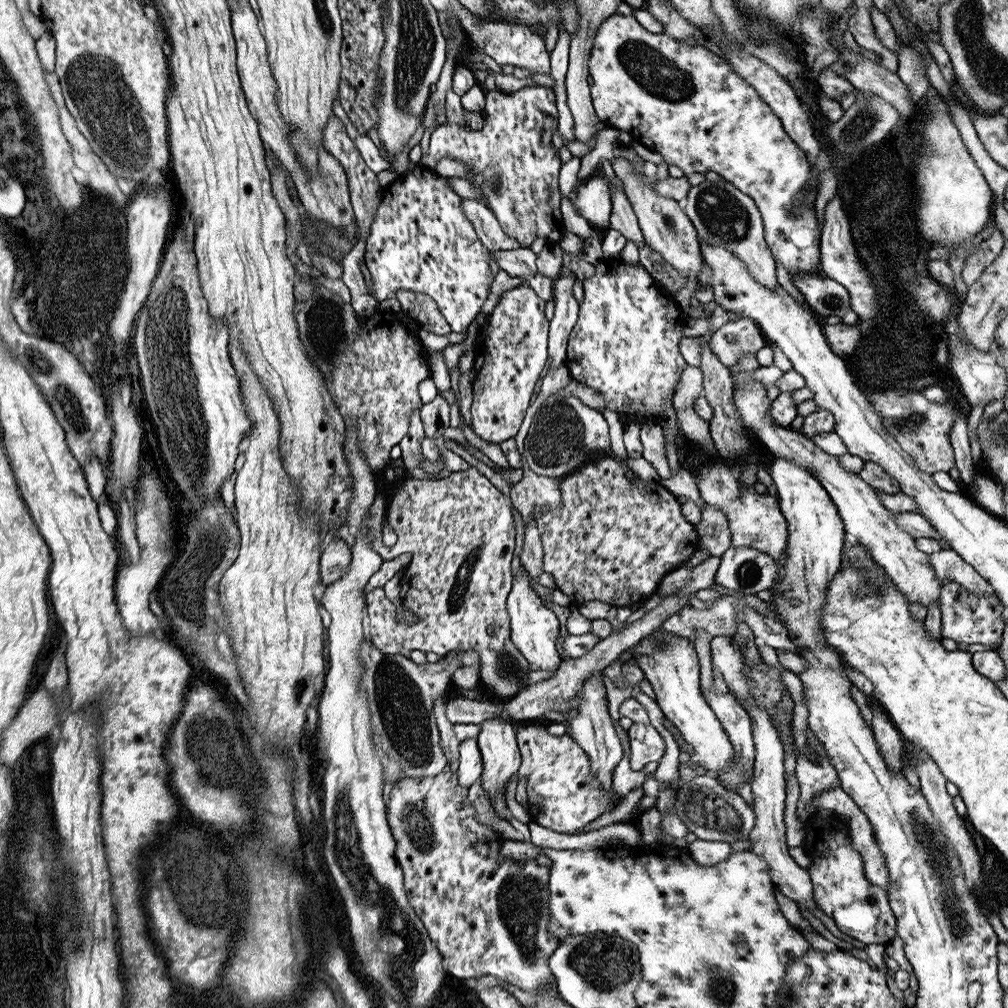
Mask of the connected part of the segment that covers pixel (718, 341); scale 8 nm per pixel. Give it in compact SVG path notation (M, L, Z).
M739 318L735 322L727 322L721 326L709 340L709 350L725 368L733 368L743 356L755 354L765 348L769 340L749 318Z

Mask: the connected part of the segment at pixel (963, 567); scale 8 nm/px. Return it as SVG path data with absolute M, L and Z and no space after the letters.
M941 550L929 556L931 560L931 570L935 574L935 580L941 582L941 586L945 582L957 582L961 584L965 590L973 592L977 598L987 598L991 596L995 590L993 586L983 580L973 568L971 564L967 564L955 550Z

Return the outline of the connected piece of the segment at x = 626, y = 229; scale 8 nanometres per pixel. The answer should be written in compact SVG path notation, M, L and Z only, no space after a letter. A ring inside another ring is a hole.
M611 186L611 200L613 200L613 214L609 216L609 230L619 230L629 242L633 242L637 248L647 246L641 224L637 222L637 216L633 212L631 202L627 196L621 196L615 186Z

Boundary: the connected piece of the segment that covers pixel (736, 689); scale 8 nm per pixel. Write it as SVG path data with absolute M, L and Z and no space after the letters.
M717 636L711 640L711 658L713 658L713 666L721 672L729 692L733 692L737 696L737 700L741 700L745 704L745 710L749 712L751 720L753 720L753 744L755 744L755 762L753 766L757 768L757 780L751 782L751 792L755 796L755 806L753 806L753 814L755 814L755 826L749 832L749 844L751 844L751 852L759 854L765 858L767 866L771 868L771 878L777 884L777 890L787 896L789 900L793 900L795 904L801 906L803 912L809 912L811 918L815 920L815 912L821 912L813 900L813 882L811 876L805 868L799 868L793 858L787 854L787 840L785 840L785 800L787 800L787 780L785 780L785 752L783 752L783 742L781 742L781 734L777 730L777 726L771 720L769 710L759 704L753 698L753 686L757 686L747 674L747 662L741 656L741 650L737 648L735 642L731 642L727 636Z

